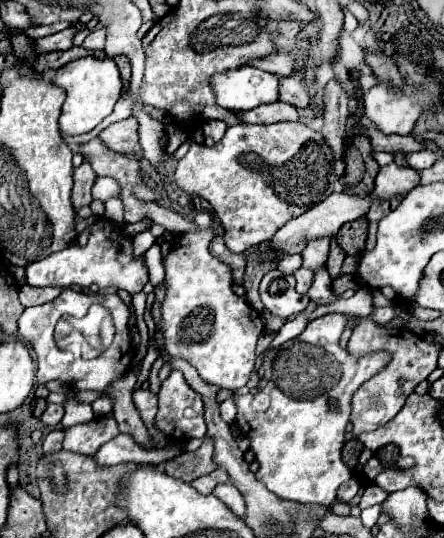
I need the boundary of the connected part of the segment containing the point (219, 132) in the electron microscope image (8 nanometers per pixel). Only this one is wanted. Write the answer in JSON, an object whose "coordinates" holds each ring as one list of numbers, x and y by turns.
{"coordinates":[[208,120,203,123,204,135,211,136,215,141,219,141,225,134,228,125,222,120]]}

